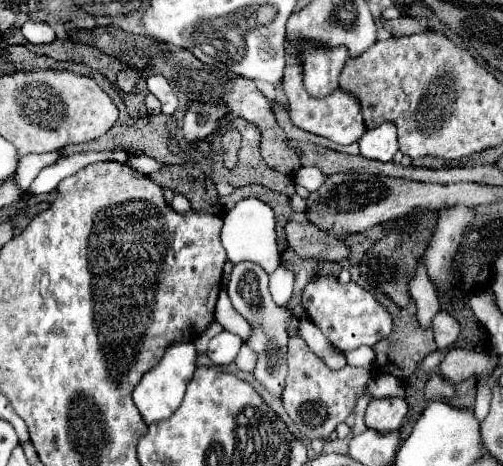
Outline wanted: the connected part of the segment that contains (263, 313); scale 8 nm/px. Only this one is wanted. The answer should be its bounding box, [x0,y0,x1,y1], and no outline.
[229,263,293,397]

